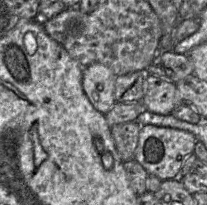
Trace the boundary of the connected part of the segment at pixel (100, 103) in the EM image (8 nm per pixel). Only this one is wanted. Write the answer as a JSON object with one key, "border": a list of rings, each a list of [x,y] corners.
{"border":[[[93,63],[83,69],[83,90],[93,107],[104,115],[116,103],[116,77],[110,68],[101,63]]]}

